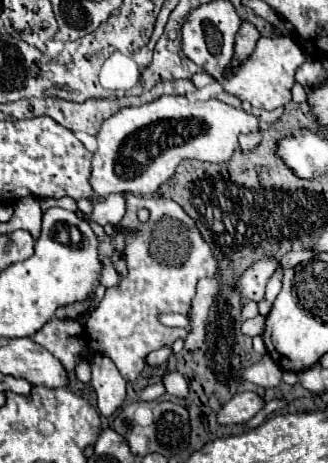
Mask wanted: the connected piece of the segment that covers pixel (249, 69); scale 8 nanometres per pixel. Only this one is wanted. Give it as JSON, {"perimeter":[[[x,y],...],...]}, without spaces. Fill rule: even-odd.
{"perimeter":[[[287,35],[279,39],[259,39],[255,51],[239,67],[231,69],[231,95],[241,101],[249,101],[253,107],[275,109],[285,107],[291,101],[291,87],[295,83],[295,69],[307,59],[301,45]]]}

